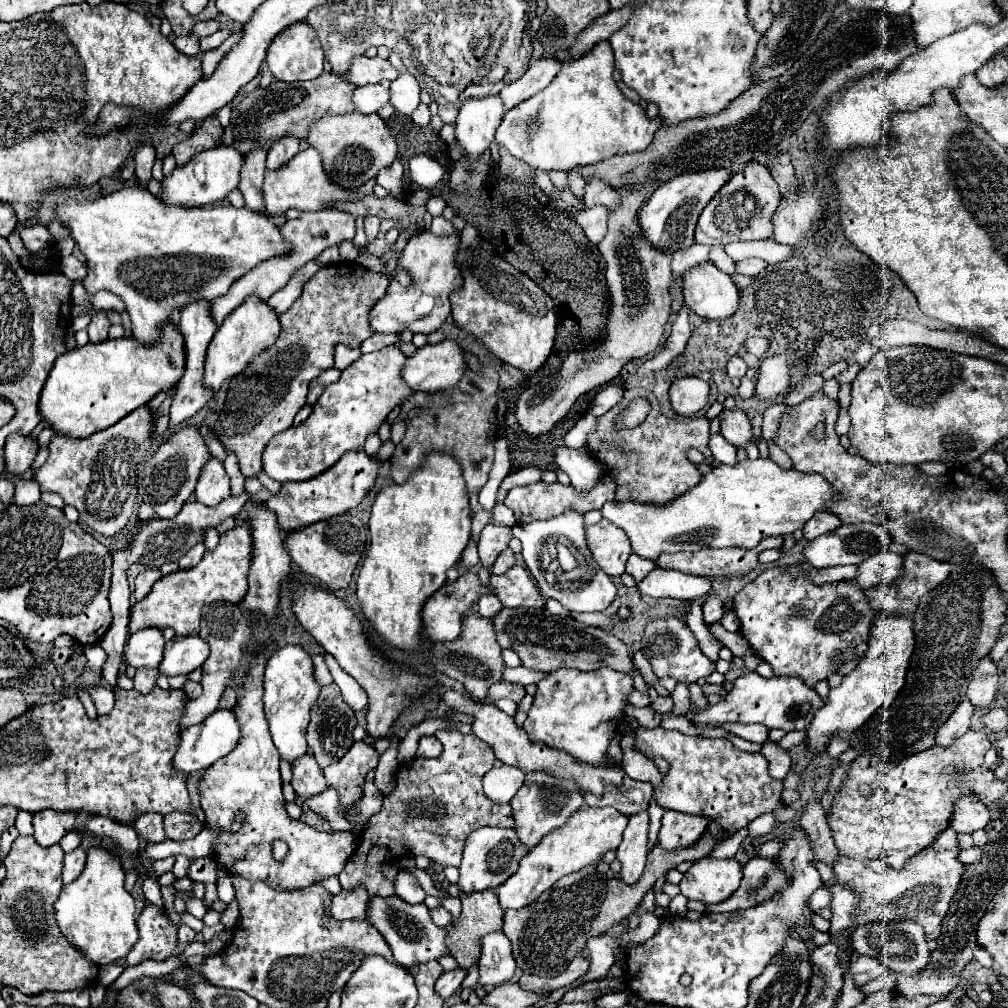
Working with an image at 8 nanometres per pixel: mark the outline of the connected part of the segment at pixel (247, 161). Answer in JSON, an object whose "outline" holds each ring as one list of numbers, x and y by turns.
{"outline":[[252,149,244,155,242,171,240,171,240,191,246,199,246,207,252,211,262,213,264,201,262,201,262,181,266,171,266,149]]}

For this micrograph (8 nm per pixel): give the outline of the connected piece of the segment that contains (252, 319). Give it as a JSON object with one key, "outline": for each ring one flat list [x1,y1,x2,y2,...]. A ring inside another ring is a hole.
{"outline":[[250,295,238,309,234,309,224,323,218,327,216,335,210,341,208,353,206,353,206,373,204,373,204,383,208,387,212,387,214,391,220,389,220,385,234,377,236,373,240,373,248,361,252,361,252,357,260,351,264,351,268,345,272,345,276,341,280,333,280,321,276,311,262,301,256,295]]}

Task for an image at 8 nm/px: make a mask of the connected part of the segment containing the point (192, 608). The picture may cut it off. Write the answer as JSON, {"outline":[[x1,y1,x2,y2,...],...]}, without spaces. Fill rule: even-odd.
{"outline":[[244,523,240,527,234,527,226,533,220,533,218,547,214,551,204,551,202,561,184,571,176,571,172,575,166,575,158,579,152,587,152,591,134,605,130,613,130,633,136,633,144,627,170,627,176,631,176,635,196,635,198,623,200,623,200,609,202,605,208,605,212,601,230,601,240,603,244,599,244,593,248,591,248,561,252,553,252,537,250,537,250,525]]}

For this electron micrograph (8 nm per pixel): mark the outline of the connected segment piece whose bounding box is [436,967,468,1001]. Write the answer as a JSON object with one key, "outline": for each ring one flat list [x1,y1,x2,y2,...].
{"outline":[[458,967,454,971,444,971,440,975,440,979,436,981,436,991,440,993,440,997,446,1001,460,987,460,983,464,981,466,975,468,975,468,971,464,967]]}

